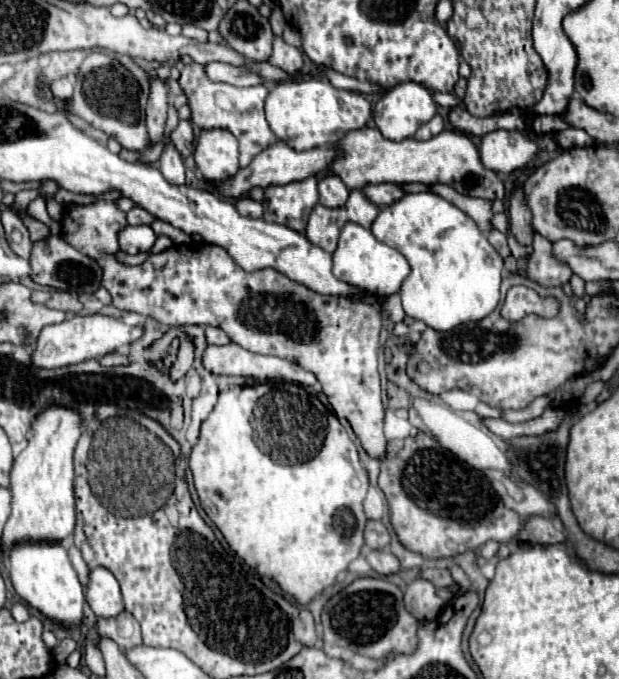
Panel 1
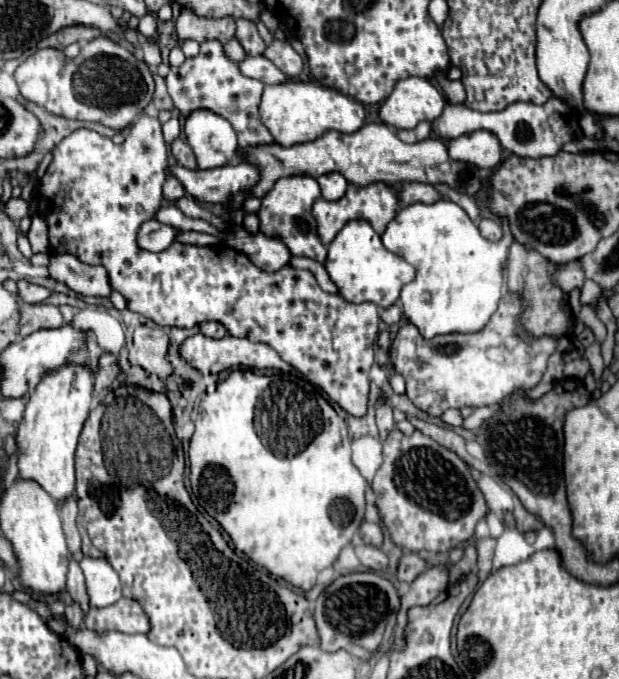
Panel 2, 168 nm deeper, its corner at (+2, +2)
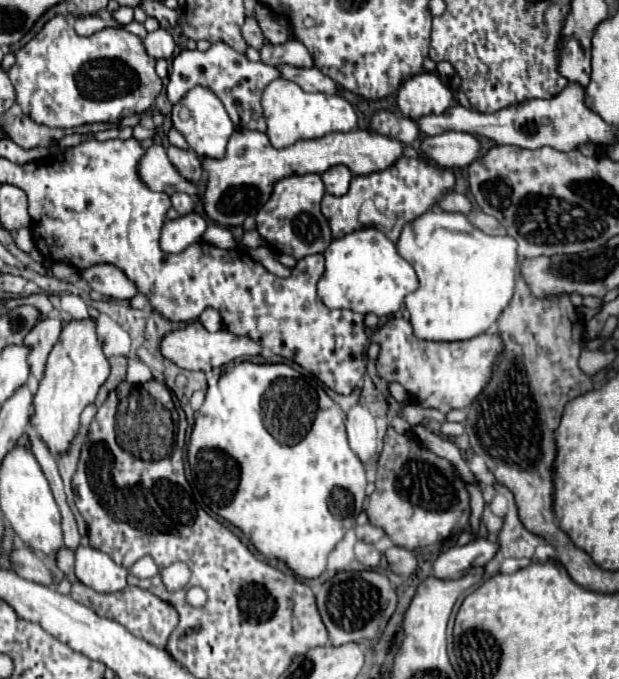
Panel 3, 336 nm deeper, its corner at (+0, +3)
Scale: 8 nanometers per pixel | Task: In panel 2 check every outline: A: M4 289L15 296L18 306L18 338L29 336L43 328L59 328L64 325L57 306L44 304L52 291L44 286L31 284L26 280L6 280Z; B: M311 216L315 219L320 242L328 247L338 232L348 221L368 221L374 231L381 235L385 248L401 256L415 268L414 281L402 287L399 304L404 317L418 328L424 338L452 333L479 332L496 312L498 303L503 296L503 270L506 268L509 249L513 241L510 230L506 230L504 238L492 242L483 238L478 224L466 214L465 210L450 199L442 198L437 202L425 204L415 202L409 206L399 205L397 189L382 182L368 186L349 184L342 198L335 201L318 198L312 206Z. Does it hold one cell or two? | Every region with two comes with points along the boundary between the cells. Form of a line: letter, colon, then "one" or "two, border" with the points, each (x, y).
A: two, border (17, 282), (18, 295), (24, 301), (28, 303), (43, 303)
B: two, border (400, 206), (385, 225), (381, 235)

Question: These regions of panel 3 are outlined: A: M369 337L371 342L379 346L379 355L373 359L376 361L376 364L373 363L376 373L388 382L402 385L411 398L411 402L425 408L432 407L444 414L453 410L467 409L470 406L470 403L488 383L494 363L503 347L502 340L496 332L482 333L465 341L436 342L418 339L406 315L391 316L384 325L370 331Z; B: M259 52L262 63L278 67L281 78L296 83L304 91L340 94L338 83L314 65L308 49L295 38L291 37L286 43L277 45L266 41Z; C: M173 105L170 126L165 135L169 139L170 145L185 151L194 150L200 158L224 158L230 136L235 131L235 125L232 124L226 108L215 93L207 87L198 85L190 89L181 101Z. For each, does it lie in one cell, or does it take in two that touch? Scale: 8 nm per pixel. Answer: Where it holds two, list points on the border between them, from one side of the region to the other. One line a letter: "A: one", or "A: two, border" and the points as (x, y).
A: one
B: two, border (315, 66), (298, 67), (282, 64), (278, 67)
C: two, border (170, 125), (184, 137), (191, 149)

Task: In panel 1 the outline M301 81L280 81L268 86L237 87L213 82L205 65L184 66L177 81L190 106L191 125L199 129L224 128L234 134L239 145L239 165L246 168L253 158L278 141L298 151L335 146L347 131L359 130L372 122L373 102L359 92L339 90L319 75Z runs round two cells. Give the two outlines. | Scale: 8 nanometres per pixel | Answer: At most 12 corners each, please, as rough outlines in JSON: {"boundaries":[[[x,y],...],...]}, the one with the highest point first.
{"boundaries":[[[205,65],[177,82],[196,130],[224,128],[240,168],[279,141],[266,121],[268,84],[213,82]],[[319,75],[272,84],[266,121],[298,151],[372,122],[373,102]]]}

